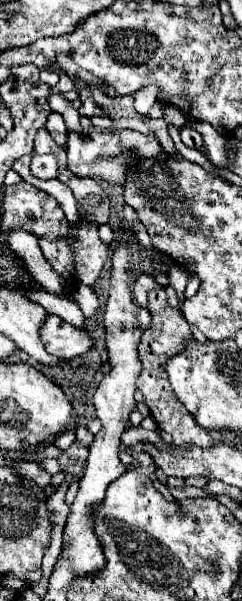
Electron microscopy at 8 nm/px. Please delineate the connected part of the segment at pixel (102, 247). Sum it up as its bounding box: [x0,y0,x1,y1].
[41,219,109,287]

